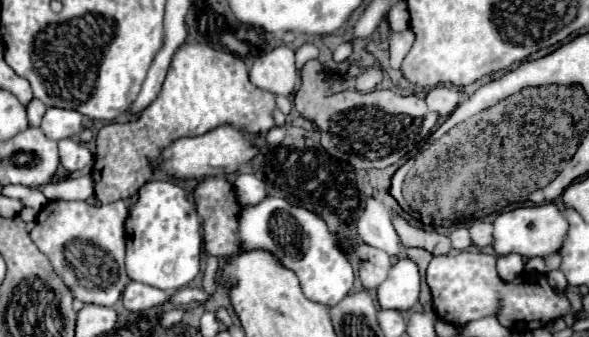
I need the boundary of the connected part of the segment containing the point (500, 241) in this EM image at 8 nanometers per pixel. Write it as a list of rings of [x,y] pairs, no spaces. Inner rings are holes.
[[[545,203],[545,205],[535,205],[535,207],[517,207],[513,211],[499,213],[495,223],[495,243],[493,249],[497,255],[509,255],[517,253],[525,259],[533,257],[551,257],[561,249],[561,243],[565,241],[565,235],[569,231],[569,223],[565,215],[561,215],[561,207],[557,203]]]

